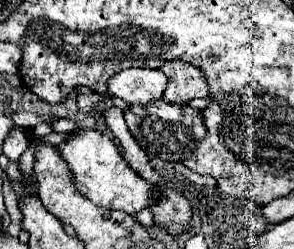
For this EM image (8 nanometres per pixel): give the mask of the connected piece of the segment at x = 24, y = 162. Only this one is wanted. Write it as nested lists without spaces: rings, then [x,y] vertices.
[[[29,147],[21,157],[19,157],[19,171],[33,175],[33,165],[35,165],[35,155],[33,155],[33,147]]]

